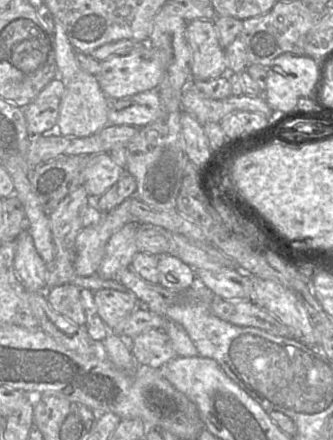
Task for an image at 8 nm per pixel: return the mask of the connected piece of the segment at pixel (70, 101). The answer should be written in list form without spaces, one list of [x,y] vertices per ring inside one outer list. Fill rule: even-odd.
[[[55,20],[56,65],[58,78],[64,85],[56,131],[65,137],[87,137],[99,132],[108,123],[109,100],[98,83],[97,76],[83,70],[76,58],[76,52],[70,43],[62,24]]]

